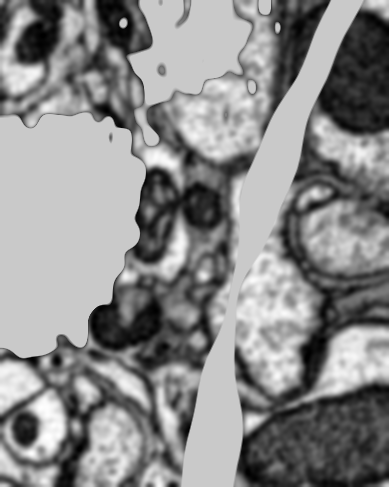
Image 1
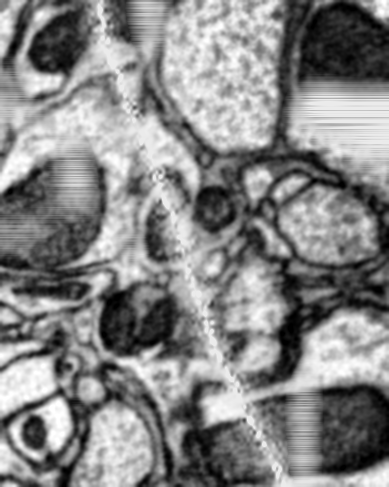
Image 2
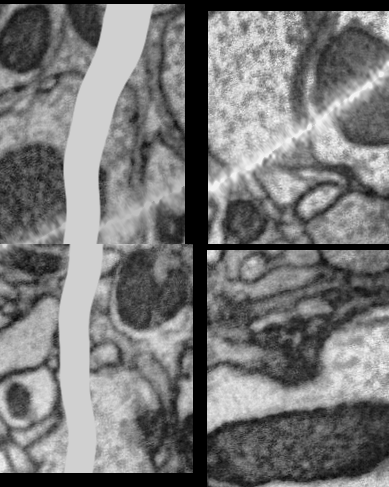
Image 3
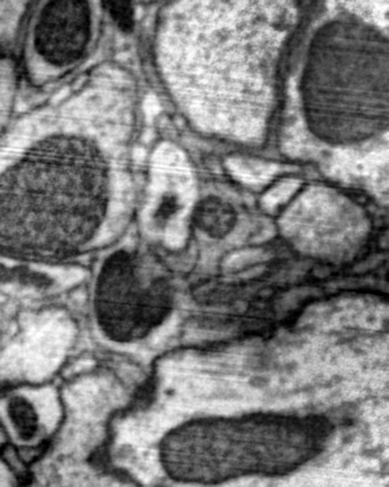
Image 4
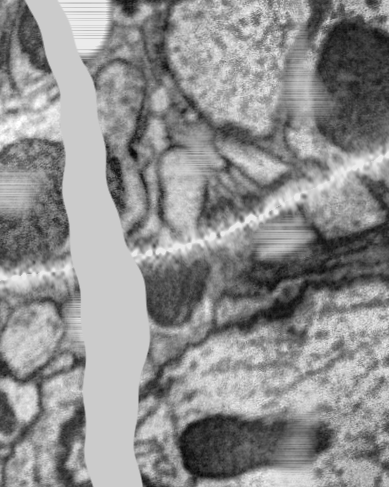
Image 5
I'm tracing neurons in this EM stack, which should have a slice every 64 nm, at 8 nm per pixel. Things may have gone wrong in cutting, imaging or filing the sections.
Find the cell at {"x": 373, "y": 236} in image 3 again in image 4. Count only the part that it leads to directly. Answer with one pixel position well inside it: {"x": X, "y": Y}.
{"x": 324, "y": 224}

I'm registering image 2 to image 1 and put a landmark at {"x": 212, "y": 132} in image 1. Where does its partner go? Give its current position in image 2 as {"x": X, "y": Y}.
{"x": 228, "y": 131}

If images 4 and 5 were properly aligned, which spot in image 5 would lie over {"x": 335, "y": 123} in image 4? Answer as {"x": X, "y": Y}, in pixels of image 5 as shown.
{"x": 346, "y": 122}

